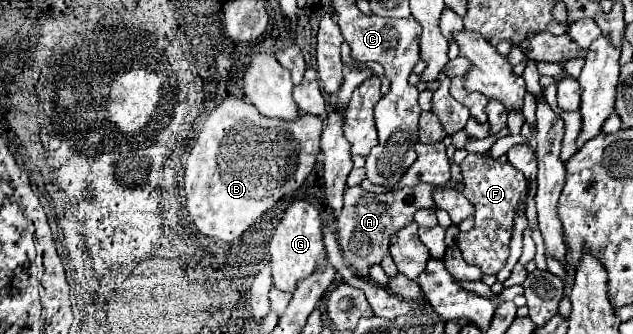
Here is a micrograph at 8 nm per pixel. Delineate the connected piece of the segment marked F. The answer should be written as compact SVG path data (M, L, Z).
M469 153L461 163L461 175L465 181L463 193L475 205L475 227L459 235L457 247L469 265L477 265L485 275L497 275L509 257L509 241L513 233L513 215L517 203L527 197L527 181L519 169L515 169L503 155L499 159L485 153Z

